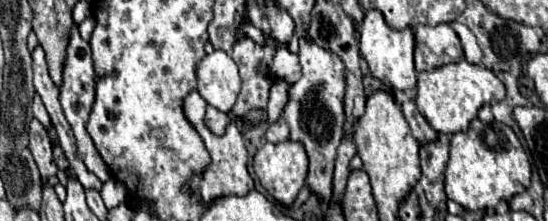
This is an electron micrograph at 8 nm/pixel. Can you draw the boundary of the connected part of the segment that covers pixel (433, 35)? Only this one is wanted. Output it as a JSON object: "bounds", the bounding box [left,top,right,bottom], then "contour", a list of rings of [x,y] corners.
{"bounds":[415,24,463,72],"contour":[[[419,24],[415,28],[415,68],[417,72],[435,70],[445,64],[459,62],[463,58],[459,36],[453,32],[453,36],[447,38],[443,26],[447,24],[437,24],[437,26]]]}

